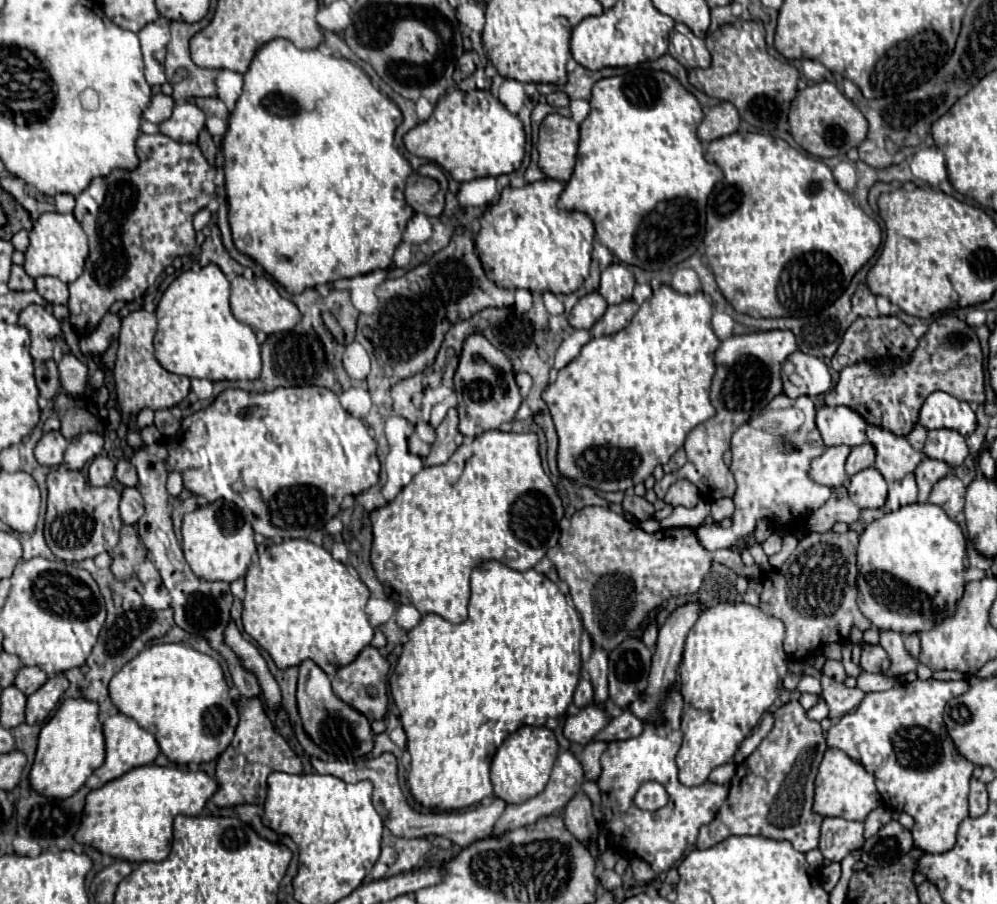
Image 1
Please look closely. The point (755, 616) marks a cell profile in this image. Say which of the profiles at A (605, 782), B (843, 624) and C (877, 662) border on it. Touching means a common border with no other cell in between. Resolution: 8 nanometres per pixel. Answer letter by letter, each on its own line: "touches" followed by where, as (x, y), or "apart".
A: touches (682, 741)
B: touches (784, 629)
C: apart

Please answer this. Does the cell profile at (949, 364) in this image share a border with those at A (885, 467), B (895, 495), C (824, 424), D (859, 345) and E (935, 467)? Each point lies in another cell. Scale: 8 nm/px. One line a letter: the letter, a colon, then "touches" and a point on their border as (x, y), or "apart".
A: touches (886, 429)
B: apart
C: touches (848, 408)
D: touches (858, 361)
E: apart

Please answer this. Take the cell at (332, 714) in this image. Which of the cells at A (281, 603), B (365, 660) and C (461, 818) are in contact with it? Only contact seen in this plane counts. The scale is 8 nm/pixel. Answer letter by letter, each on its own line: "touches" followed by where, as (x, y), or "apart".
A: touches (317, 665)
B: touches (346, 702)
C: touches (350, 761)

